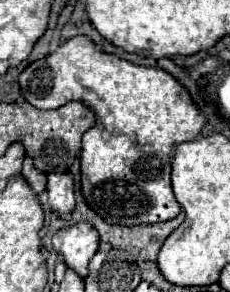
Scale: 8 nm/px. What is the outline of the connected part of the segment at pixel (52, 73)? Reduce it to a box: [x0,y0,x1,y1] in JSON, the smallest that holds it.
[19,35,207,225]

